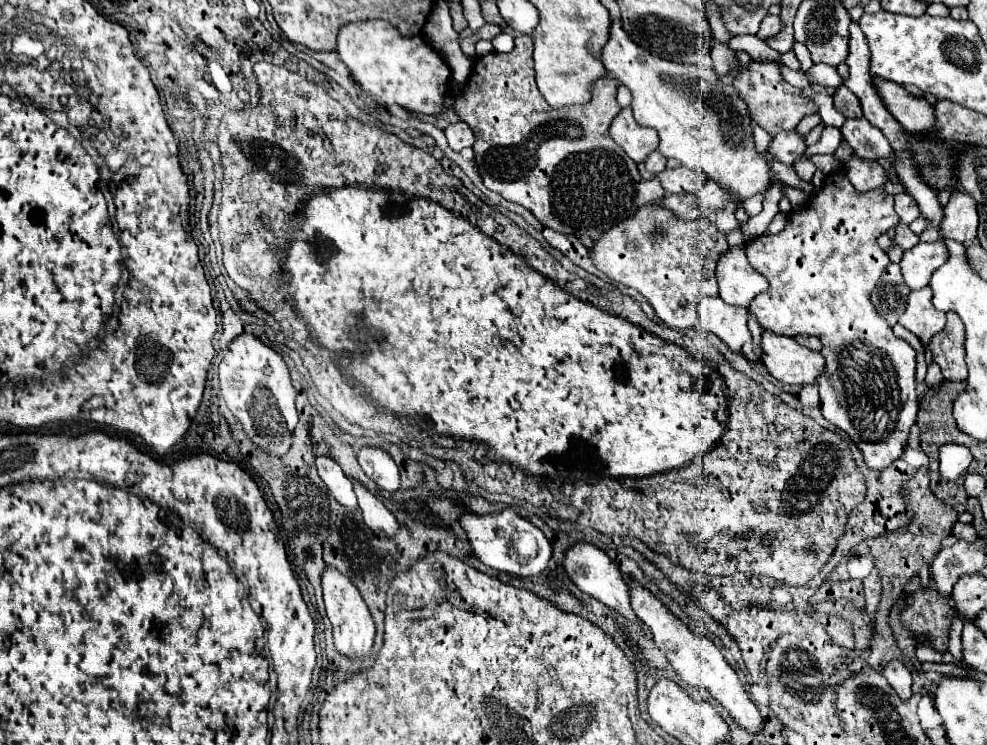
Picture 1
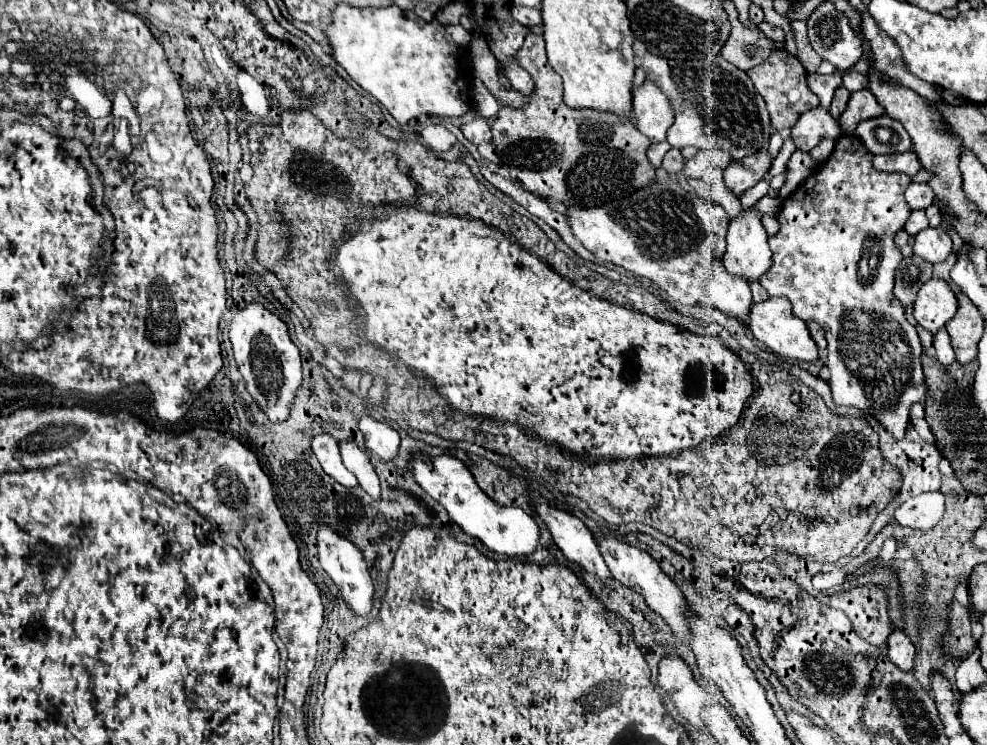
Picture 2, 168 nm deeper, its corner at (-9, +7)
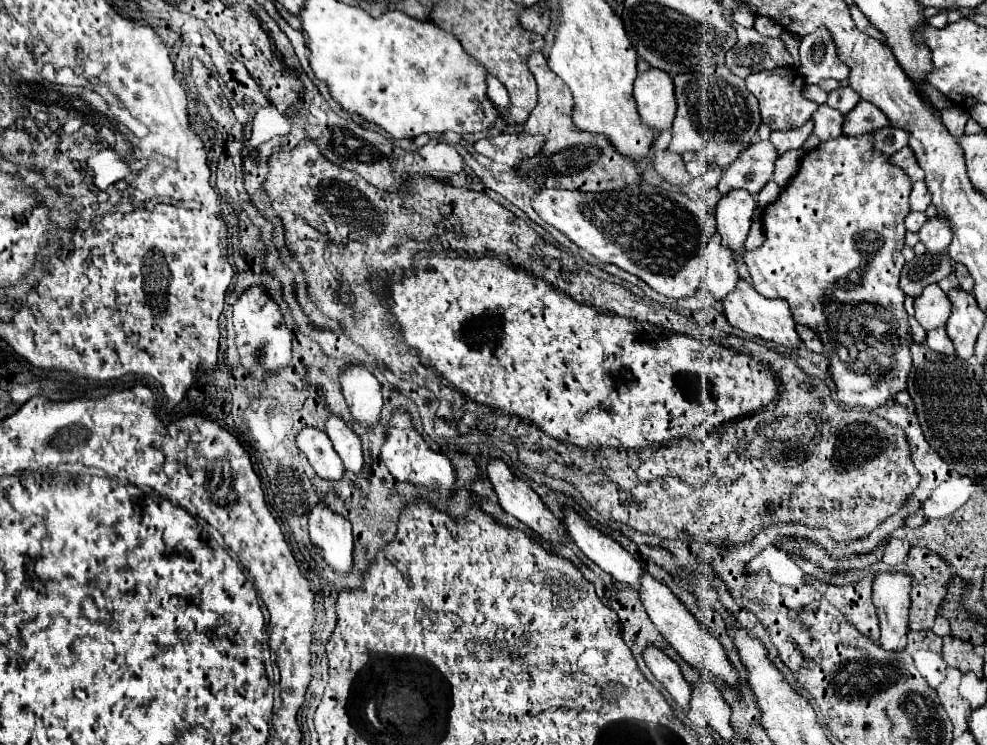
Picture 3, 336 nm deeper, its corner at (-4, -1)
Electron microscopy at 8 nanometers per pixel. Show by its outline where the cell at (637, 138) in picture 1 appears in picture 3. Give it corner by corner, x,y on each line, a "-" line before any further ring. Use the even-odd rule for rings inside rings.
650,67
646,73
638,73
634,83
634,97
642,121
658,131
672,127
676,113
676,97
672,77

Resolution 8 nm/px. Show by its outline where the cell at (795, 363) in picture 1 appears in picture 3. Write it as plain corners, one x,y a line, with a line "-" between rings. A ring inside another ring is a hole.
742,277
738,279
738,289
734,289
734,293
728,293
722,299
722,305
724,305
724,315
726,315
726,319
728,319
728,323
732,327
738,327
744,333
750,333
754,337
772,341
772,343
782,345
786,349
802,347
802,341
798,339
798,333
794,329
796,323
794,323
794,319
790,315
790,309
786,305
786,301
782,301
782,299
768,299
768,297
758,295
752,289
752,285
746,283

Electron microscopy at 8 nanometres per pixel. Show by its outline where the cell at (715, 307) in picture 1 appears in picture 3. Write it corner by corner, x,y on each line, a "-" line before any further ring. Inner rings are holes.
716,233
706,245
704,287
714,295
714,299
720,299
736,287
736,281
738,281
738,271
732,253
722,245

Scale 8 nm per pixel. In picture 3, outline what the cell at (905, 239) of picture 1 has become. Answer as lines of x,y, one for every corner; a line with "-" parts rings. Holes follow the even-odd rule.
910,213
908,217
906,217
906,229
908,231
920,231
920,227
924,225
928,221
928,217
926,217
926,213

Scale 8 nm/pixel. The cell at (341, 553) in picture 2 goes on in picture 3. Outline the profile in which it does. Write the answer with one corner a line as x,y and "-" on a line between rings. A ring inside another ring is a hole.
318,503
310,513
310,539
316,553
326,559
334,571
350,571
354,553
350,521
336,515
328,505

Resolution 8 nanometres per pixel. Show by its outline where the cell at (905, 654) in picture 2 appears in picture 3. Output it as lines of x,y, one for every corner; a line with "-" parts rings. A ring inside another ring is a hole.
906,571
874,573
872,603
880,619
880,645
886,651
902,651
906,647
912,581

